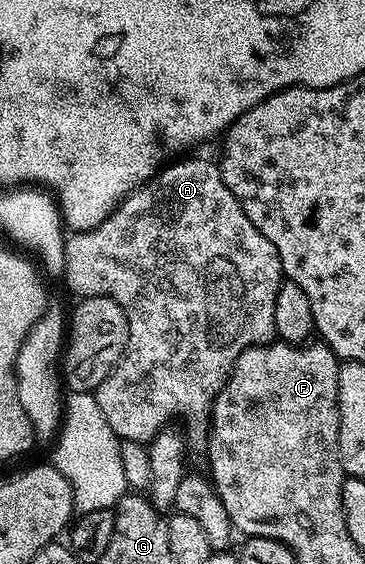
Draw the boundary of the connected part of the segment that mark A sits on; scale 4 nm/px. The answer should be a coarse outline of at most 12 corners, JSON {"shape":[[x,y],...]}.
{"shape":[[215,160],[65,240],[128,315],[94,390],[121,441],[208,439],[276,337],[278,251]]}

